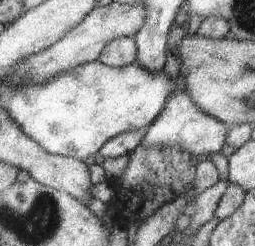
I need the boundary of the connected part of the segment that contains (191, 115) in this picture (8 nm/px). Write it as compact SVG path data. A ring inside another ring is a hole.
M186 91L175 92L175 94L169 98L167 106L161 110L160 116L157 116L157 120L155 120L151 126L148 126L147 134L145 134L145 138L141 140L141 144L143 144L143 146L157 146L157 148L177 146L177 148L181 148L183 152L208 158L215 153L221 152L225 146L227 130L229 130L229 126L226 123L202 112L198 106L193 103L193 100L191 100Z

